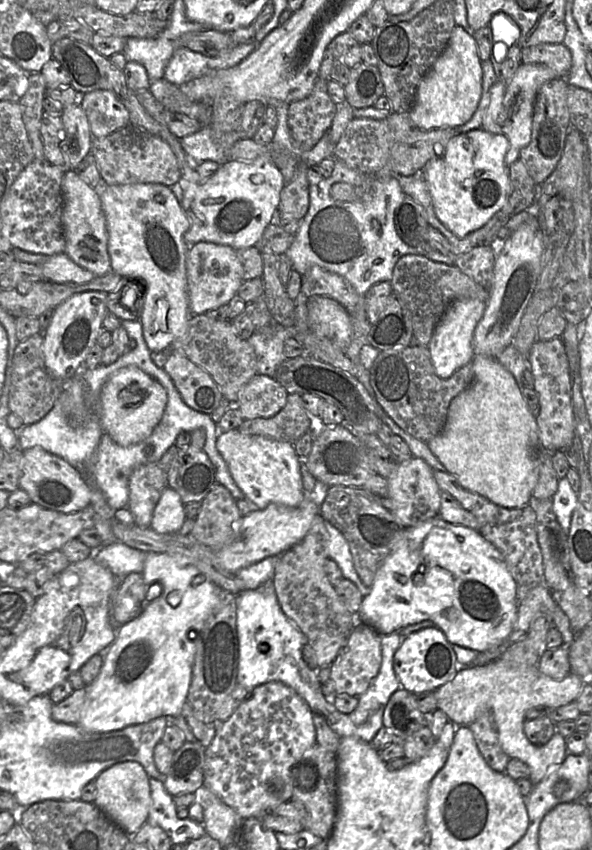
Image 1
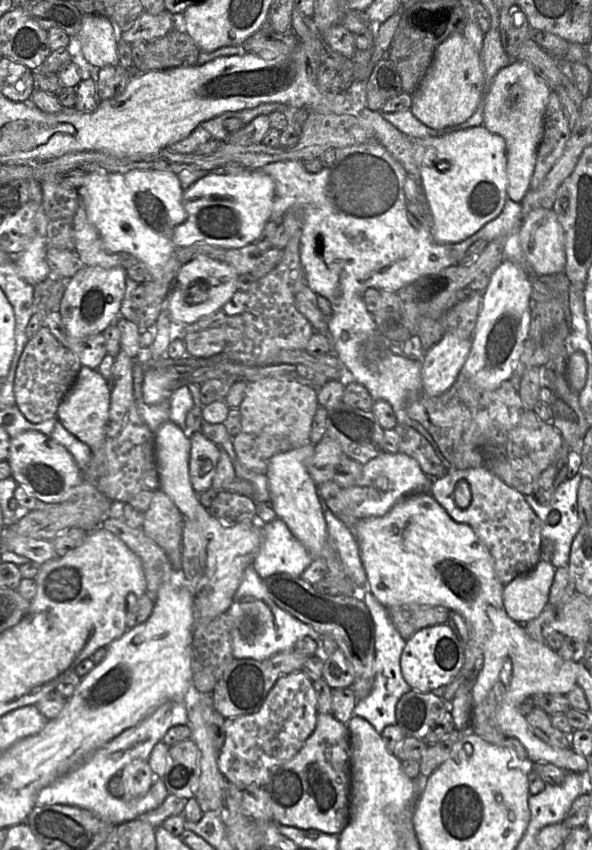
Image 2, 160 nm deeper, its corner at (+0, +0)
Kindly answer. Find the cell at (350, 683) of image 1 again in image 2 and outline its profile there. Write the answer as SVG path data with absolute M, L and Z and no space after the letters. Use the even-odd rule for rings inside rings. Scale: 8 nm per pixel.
M321 637L317 640L317 643L319 646L317 646L314 655L318 656L323 661L323 678L327 682L330 689L350 688L353 682L352 670L336 642L329 637Z

